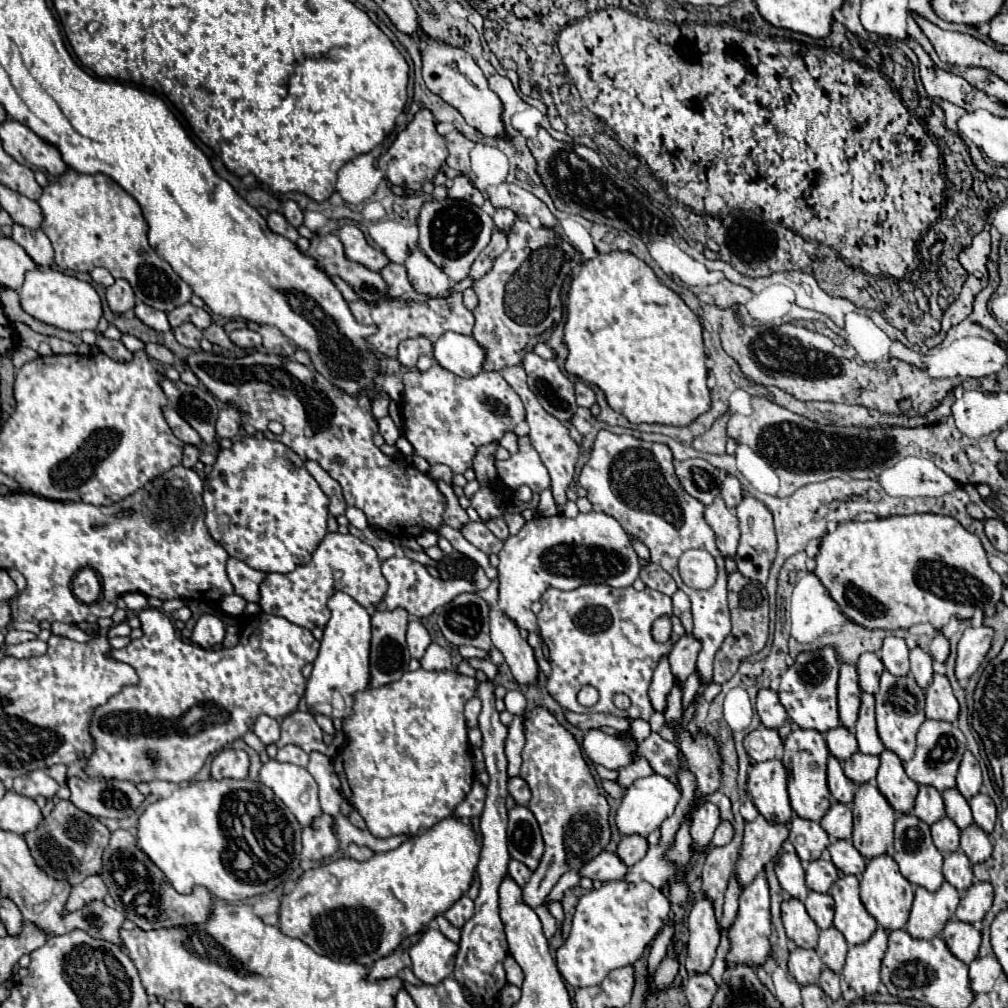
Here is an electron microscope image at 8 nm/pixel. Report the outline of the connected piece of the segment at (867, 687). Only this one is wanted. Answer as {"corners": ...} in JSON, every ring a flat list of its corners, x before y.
{"corners":[[866,652,866,654,860,656,856,670,858,670,858,684,860,684,860,690,862,690,862,692,876,694,876,692,878,692,880,674,884,672,882,660,880,660,876,654]]}

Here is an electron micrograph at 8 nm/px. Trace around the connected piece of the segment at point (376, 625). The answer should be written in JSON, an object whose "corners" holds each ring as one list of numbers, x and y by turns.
{"corners":[[378,610,372,614,372,646,370,646,370,688,380,688,398,680,410,664,406,652,408,612]]}

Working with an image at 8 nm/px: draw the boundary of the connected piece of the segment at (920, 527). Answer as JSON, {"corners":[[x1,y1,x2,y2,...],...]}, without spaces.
{"corners":[[910,514,880,518,876,522,838,524,834,532,828,532,822,538,814,574,828,588,834,602,856,624,868,630,898,630,922,622,928,622,938,630,952,618,970,620,976,608,988,616,996,612,1004,590,1004,582,990,568,978,536,968,532,958,520,940,514]]}

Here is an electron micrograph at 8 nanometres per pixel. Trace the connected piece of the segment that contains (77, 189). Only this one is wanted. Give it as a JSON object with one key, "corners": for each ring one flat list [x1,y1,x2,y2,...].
{"corners":[[66,168,56,182,42,188,38,204,44,216,40,228,54,246,58,268,90,272,102,266,114,278,128,280,140,302,162,312,190,300,190,286,148,246,148,224,138,202,106,174,80,174]]}

